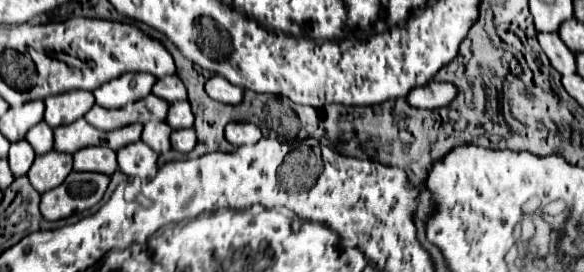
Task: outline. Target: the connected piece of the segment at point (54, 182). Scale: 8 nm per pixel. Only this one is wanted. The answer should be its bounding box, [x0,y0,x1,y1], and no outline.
[27,151,73,193]

